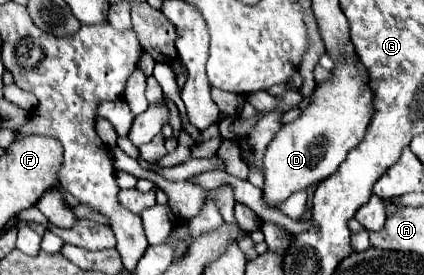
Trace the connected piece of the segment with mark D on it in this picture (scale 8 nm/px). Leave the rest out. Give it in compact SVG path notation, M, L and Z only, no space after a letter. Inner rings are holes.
M354 65L332 69L332 79L316 85L312 103L302 111L300 119L284 125L268 145L264 155L264 201L276 207L294 191L306 189L330 177L346 159L348 151L356 147L372 119L372 89L364 83L362 71Z

